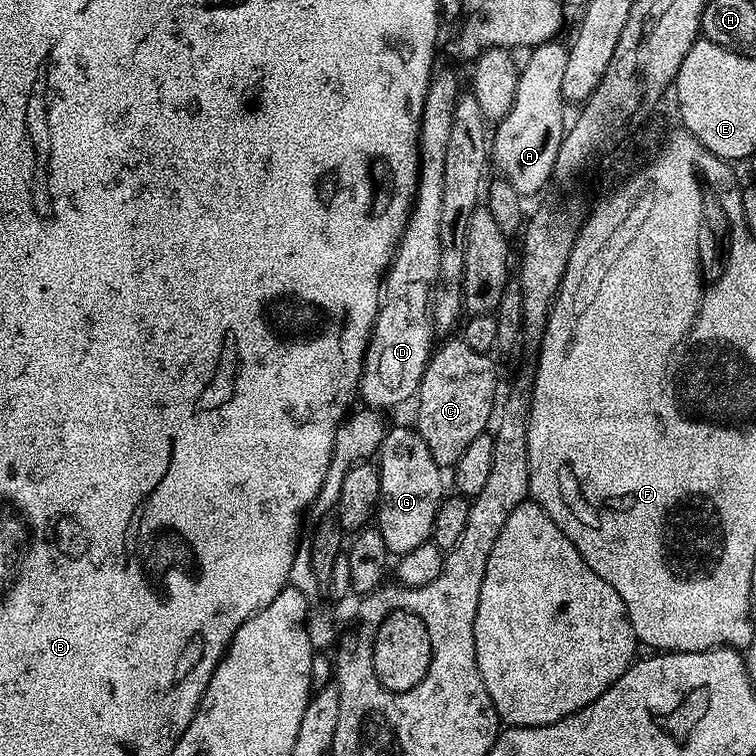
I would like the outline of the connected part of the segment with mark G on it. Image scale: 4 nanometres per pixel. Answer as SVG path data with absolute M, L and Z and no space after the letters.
M408 426L408 428L394 428L389 427L385 434L385 440L380 446L378 453L378 471L380 473L380 503L376 505L376 515L374 517L374 527L376 527L382 534L382 542L386 542L389 553L393 557L399 558L406 555L408 551L412 551L422 546L424 543L431 541L432 531L434 530L434 514L438 514L438 506L444 501L446 495L446 489L444 489L444 480L446 484L446 476L442 473L441 465L434 462L434 454L430 454L430 446L426 446L426 442L420 437L419 432L416 431L415 427Z

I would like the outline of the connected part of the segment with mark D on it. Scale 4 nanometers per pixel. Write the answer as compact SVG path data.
M448 68L441 72L439 69L428 83L420 119L420 173L416 179L416 194L412 197L412 211L408 214L400 243L392 253L392 263L384 273L380 309L376 311L372 336L364 351L358 396L361 401L365 400L363 403L369 409L387 410L406 403L408 399L411 401L420 391L422 374L428 365L428 357L434 351L432 289L440 276L442 177L446 145L450 129L454 126L454 106L461 91L459 78Z

